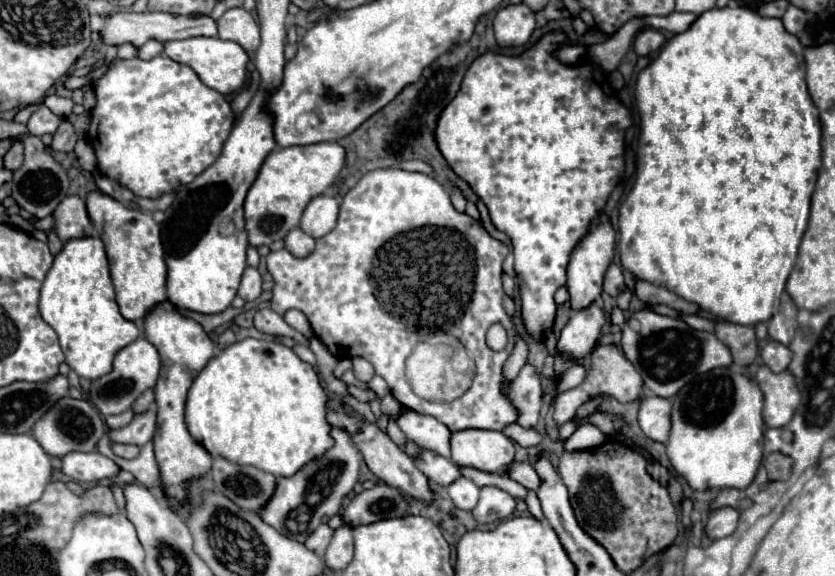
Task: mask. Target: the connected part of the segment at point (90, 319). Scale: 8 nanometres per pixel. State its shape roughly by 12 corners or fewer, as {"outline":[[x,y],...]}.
{"outline":[[72,239],[42,319],[90,381],[140,335],[118,309],[104,243]]}

